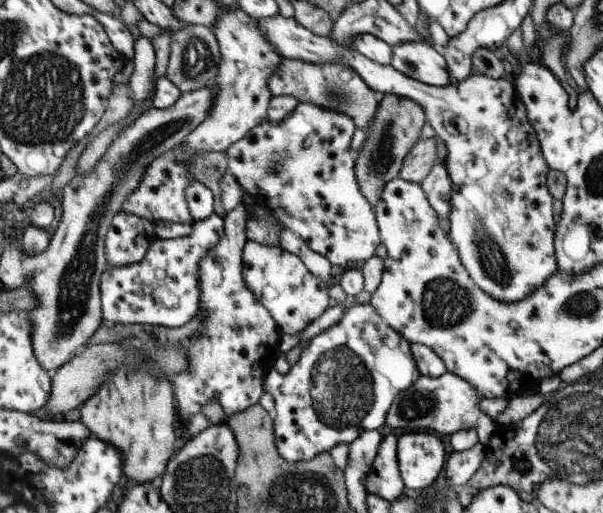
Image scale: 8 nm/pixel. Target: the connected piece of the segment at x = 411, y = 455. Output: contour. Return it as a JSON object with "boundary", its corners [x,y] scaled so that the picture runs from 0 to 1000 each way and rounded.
{"boundary":[[[662,846],[660,906],[670,947],[695,955],[723,942],[738,912],[741,877],[741,864],[720,846]]]}

